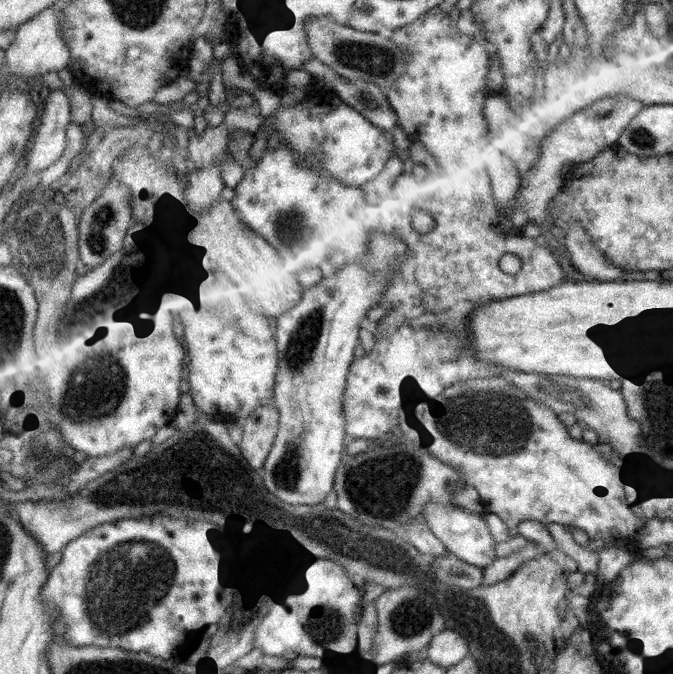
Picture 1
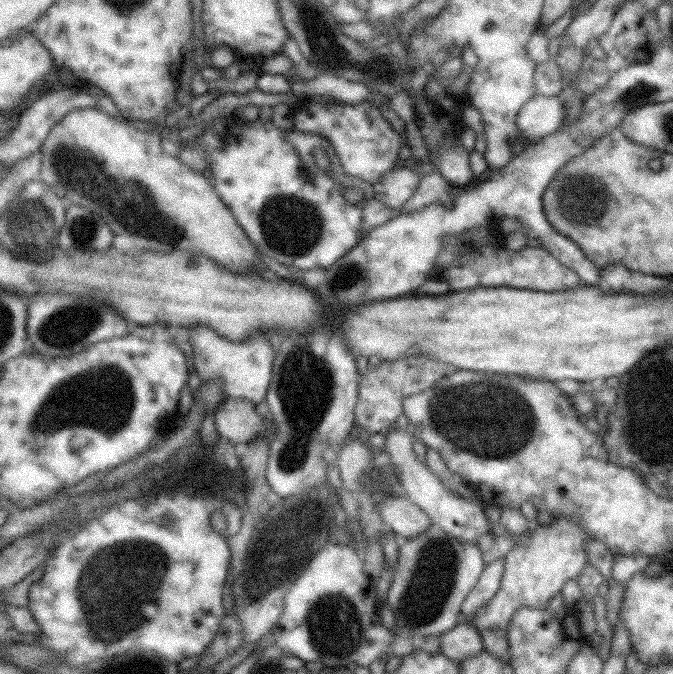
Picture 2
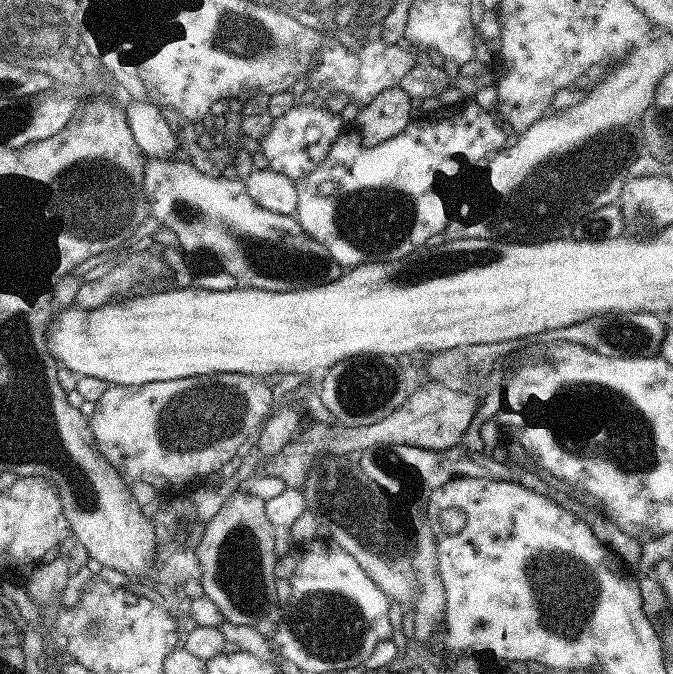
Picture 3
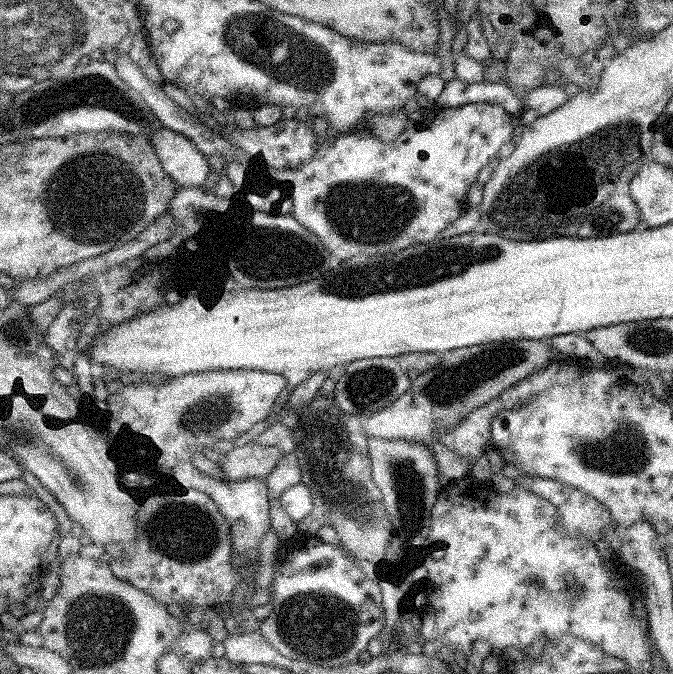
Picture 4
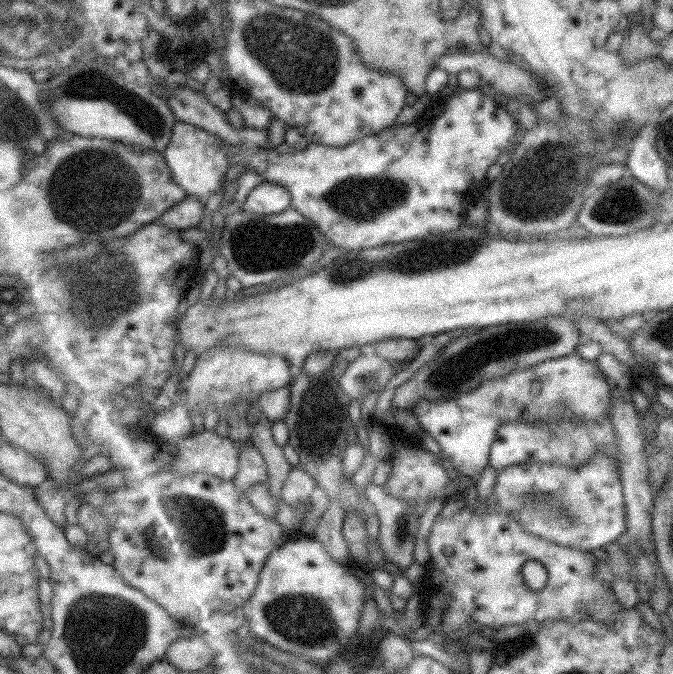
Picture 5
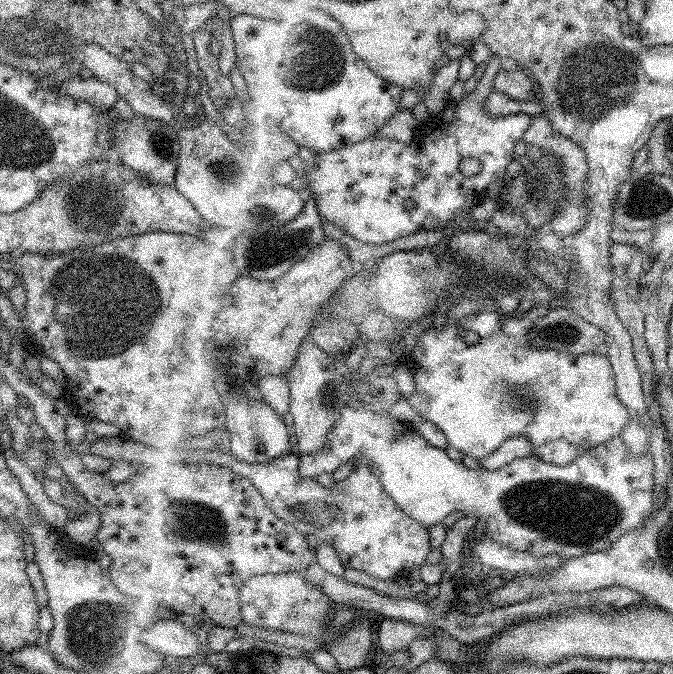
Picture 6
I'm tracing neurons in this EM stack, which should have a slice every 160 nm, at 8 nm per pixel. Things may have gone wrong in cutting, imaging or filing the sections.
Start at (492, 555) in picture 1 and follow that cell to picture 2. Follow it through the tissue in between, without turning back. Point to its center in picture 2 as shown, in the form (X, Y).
(459, 517)

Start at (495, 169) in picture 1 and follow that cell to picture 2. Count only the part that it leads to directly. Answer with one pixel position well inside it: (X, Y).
(498, 27)

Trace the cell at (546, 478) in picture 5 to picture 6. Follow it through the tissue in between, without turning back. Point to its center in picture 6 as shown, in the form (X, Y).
(540, 509)

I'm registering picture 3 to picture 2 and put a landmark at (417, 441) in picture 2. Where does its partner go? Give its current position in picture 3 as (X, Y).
(255, 441)

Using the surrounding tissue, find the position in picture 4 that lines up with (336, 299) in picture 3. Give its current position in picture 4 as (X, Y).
(336, 299)

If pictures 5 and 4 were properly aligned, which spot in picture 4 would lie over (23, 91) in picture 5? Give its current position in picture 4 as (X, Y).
(26, 98)

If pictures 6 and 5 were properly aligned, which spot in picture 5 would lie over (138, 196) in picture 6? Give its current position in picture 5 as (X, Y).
(137, 180)

